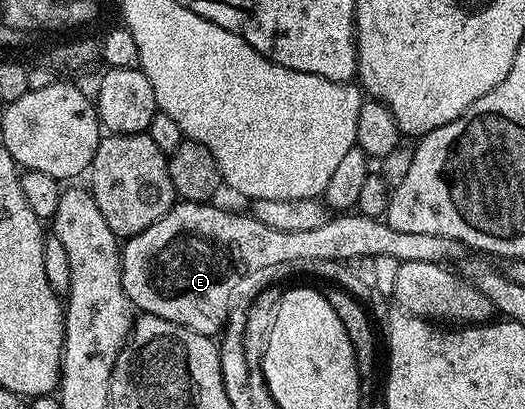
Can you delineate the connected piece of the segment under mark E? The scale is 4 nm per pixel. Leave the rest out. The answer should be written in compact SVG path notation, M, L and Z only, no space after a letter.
M176 201L171 210L165 216L161 216L161 220L157 220L157 224L153 224L149 228L145 228L145 232L141 232L137 236L126 239L121 246L121 284L125 288L125 296L129 296L132 307L136 311L144 314L152 314L153 316L161 316L161 320L169 320L178 326L189 328L198 334L215 336L222 331L226 324L226 308L228 305L228 293L237 285L237 280L241 280L241 276L249 276L249 272L257 272L257 268L265 268L270 266L278 268L278 266L287 266L290 262L345 262L350 263L352 259L357 257L369 257L375 259L377 256L384 254L385 256L393 256L393 260L398 262L429 262L432 264L443 264L448 260L446 258L459 258L465 253L465 247L462 242L453 240L449 236L433 236L429 232L397 232L397 228L393 228L386 220L379 218L370 218L358 212L339 212L334 216L328 217L325 224L321 224L321 228L312 228L306 232L277 232L277 228L268 228L267 225L261 224L261 220L252 218L250 213L234 214L231 210L222 210L216 204L208 204L206 202L185 202Z

